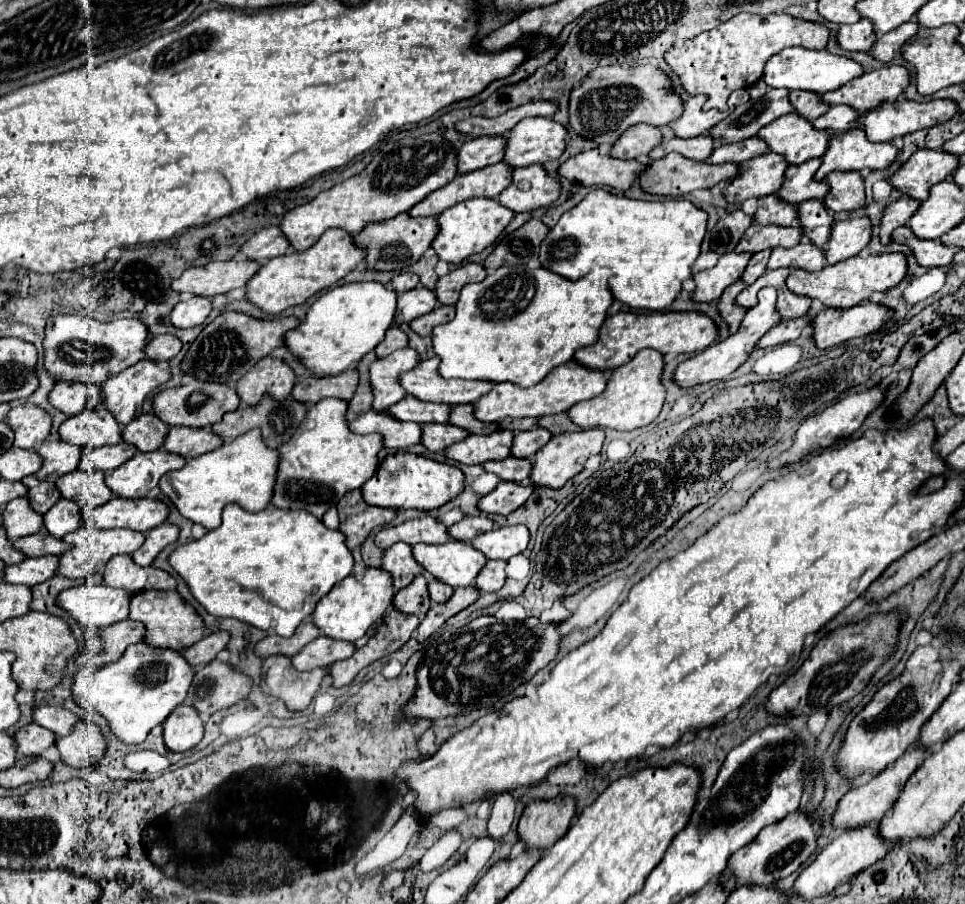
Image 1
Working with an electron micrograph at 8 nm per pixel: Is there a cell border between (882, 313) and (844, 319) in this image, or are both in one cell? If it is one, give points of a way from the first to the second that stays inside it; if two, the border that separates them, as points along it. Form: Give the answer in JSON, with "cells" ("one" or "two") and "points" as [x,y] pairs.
{"cells":"one","points":[[863,312]]}

